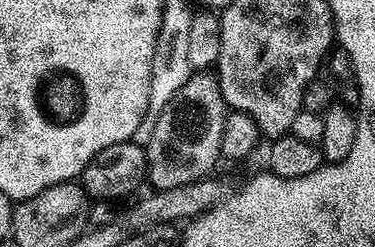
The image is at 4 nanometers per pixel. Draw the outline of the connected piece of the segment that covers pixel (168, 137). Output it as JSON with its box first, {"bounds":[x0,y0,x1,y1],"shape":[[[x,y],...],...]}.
{"bounds":[143,71,225,190],"shape":[[[198,71],[167,102],[167,106],[159,114],[159,122],[155,122],[155,131],[151,133],[151,142],[143,145],[145,150],[145,175],[148,183],[153,183],[156,190],[171,190],[175,186],[190,184],[196,180],[204,180],[209,172],[221,160],[219,138],[223,138],[223,122],[225,121],[225,100],[221,97],[221,87],[217,85],[216,75],[208,71]]]}

